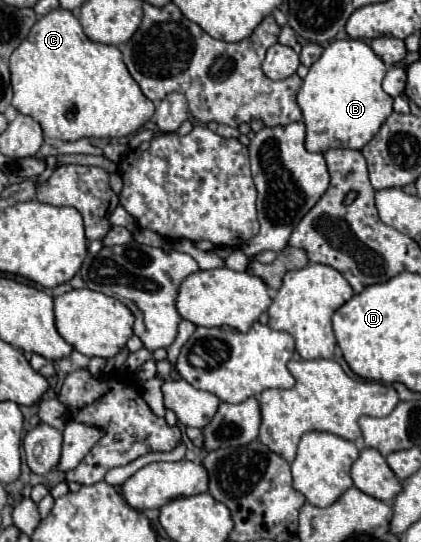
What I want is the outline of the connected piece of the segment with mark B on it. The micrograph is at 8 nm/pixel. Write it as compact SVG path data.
M334 40L322 56L310 66L298 92L298 106L306 124L306 150L326 152L328 148L362 150L376 130L392 114L392 98L382 90L386 64L372 52L364 40Z

